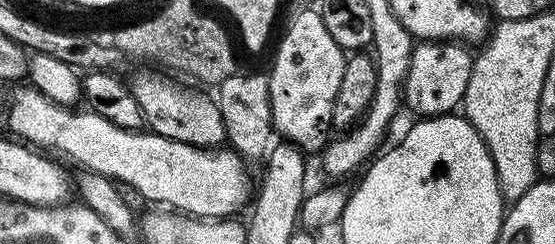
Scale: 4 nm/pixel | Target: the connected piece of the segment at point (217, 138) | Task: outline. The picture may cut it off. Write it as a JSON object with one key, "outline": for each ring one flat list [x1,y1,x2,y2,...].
{"outline":[[158,70,154,72,140,72,130,81,130,93,137,100,139,108,144,115,147,127,158,135,166,136,167,139,178,140,180,143,190,143,204,149,213,149,223,143,225,137,225,126,217,101,210,95,206,96,186,86,181,87,178,83,162,75]]}

